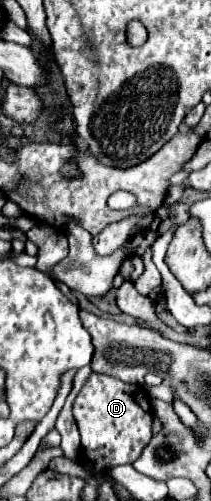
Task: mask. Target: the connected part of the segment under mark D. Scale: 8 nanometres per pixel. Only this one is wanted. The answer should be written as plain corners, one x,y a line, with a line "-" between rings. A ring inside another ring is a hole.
93,373
75,399
73,415
77,421
83,447
83,461
95,473
105,473
109,467
135,461
151,439
153,411
143,389
135,389
115,377

